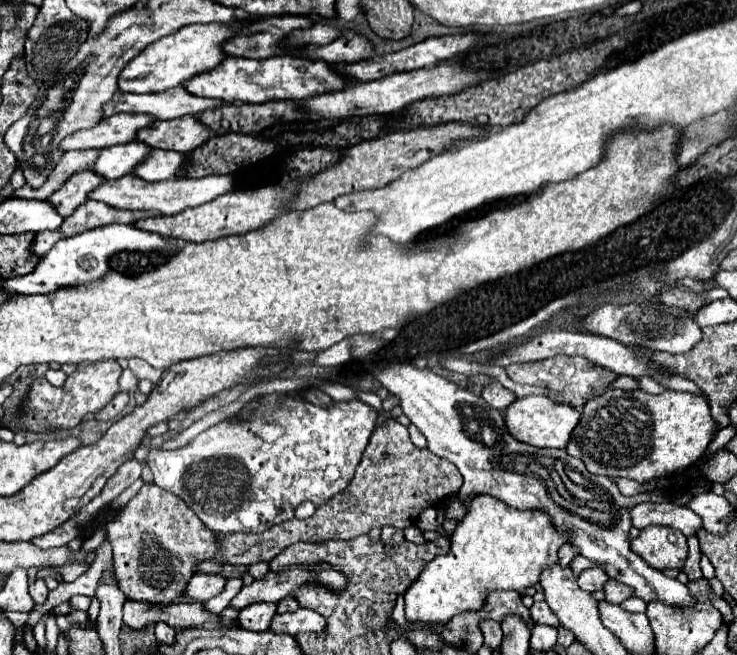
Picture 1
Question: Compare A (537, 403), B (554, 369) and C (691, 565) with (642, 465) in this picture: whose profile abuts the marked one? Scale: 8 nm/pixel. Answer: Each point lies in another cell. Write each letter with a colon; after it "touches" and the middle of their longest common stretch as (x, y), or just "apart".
A: touches (573, 429)
B: touches (593, 399)
C: apart

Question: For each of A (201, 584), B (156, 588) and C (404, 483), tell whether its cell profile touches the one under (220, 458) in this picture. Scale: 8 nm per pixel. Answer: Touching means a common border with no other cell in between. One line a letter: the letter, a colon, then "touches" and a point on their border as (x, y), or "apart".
A: apart
B: touches (187, 505)
C: touches (354, 473)

